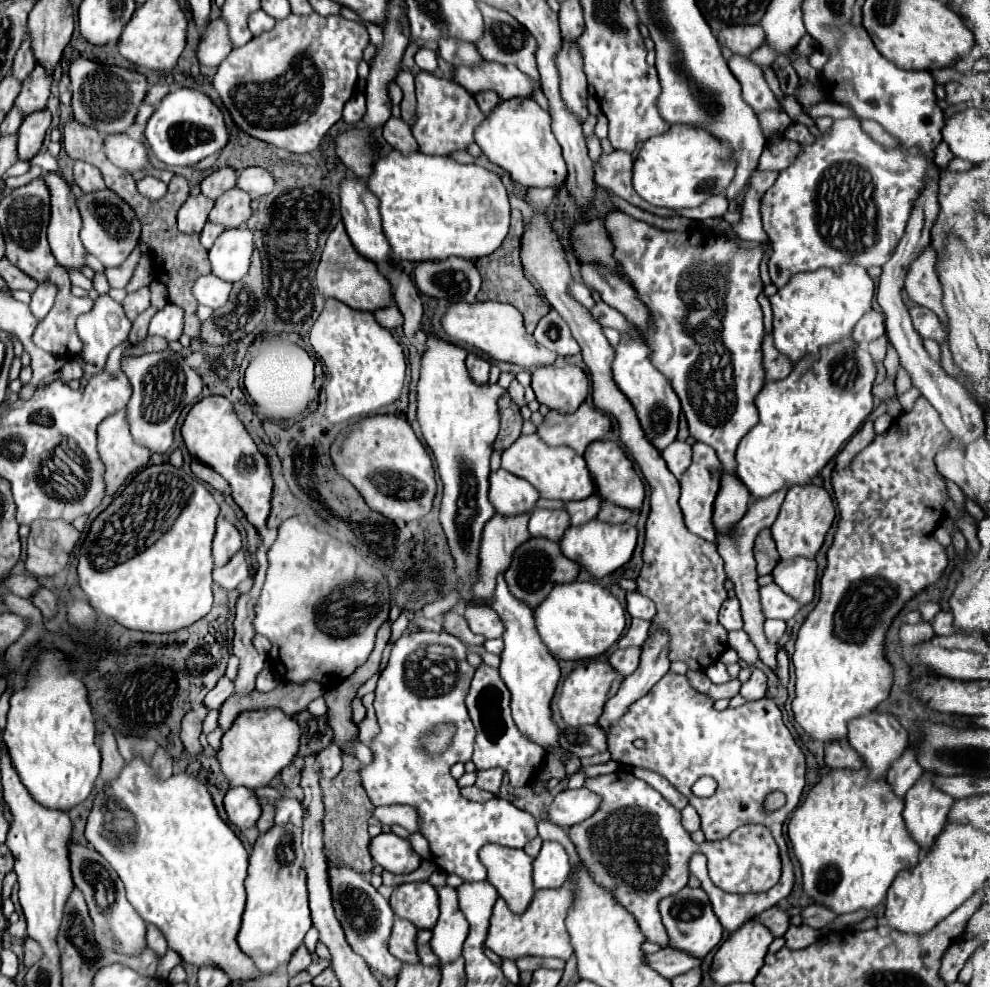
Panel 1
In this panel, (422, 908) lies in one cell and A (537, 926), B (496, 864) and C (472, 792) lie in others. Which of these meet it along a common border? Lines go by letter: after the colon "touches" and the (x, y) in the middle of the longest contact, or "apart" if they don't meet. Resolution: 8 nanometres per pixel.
A: apart
B: apart
C: apart

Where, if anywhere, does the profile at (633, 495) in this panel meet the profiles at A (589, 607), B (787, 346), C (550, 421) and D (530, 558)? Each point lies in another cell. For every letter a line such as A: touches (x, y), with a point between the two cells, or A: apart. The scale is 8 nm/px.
A: apart
B: apart
C: touches (592, 442)
D: apart

